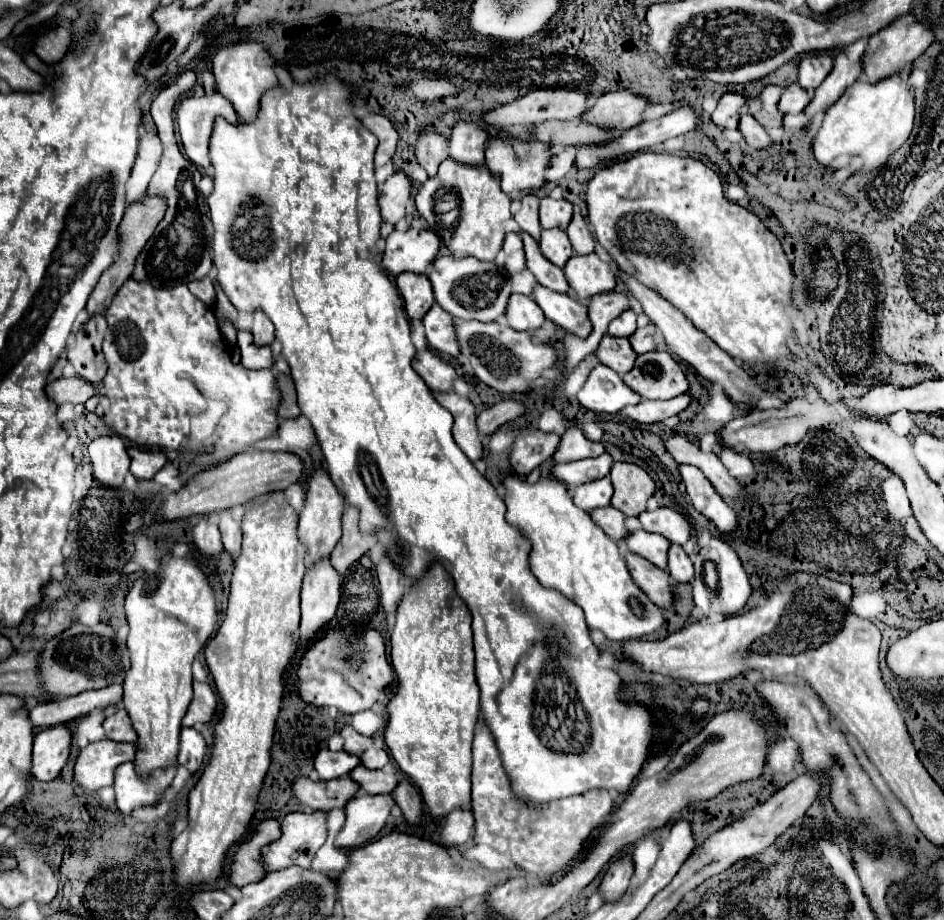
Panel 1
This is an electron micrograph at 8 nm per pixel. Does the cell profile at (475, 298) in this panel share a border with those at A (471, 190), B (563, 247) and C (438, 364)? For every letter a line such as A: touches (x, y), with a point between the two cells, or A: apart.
A: touches (472, 256)
B: apart
C: apart

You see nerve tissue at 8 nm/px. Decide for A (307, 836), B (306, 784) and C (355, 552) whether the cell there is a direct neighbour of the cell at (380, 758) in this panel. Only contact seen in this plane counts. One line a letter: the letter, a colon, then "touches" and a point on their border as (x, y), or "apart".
A: apart
B: apart
C: apart

